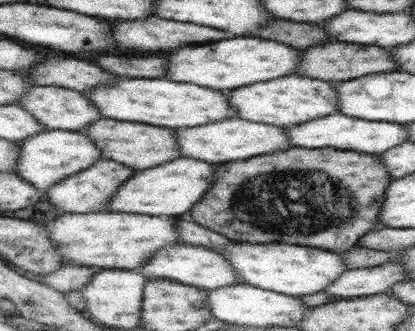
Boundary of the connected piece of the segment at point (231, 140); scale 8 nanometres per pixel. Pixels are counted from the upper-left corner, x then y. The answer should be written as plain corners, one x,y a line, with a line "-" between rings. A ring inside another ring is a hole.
238,117
222,119
202,126
175,129
175,132
180,157
198,159
202,162
210,162
210,164
246,160
250,156
292,147
288,144
288,136
282,127
262,124
262,122
248,122

